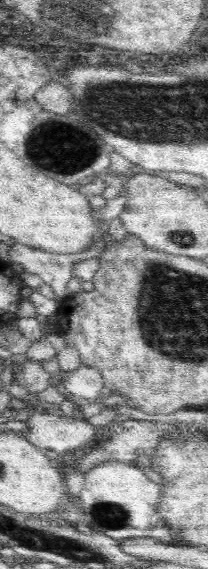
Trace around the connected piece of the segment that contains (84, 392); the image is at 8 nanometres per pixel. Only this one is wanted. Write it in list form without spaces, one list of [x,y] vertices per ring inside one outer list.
[[[81,365],[73,371],[67,371],[61,375],[62,386],[67,392],[90,402],[101,396],[104,379],[101,372],[91,366]]]

